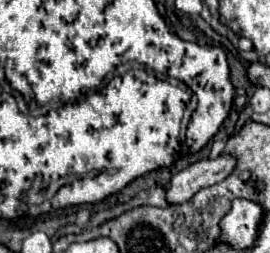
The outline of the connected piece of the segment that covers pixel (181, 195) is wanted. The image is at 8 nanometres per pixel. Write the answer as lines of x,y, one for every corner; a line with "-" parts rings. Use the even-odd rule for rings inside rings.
218,156
216,160
200,160
186,170
172,176
170,186
166,188
166,202
168,204
182,204
188,202
198,190
222,182
234,168
234,158

